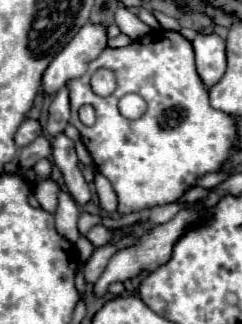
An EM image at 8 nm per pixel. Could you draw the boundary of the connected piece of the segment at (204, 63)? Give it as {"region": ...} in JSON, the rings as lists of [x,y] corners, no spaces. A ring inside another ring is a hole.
{"region":[[[196,35],[192,41],[196,55],[196,71],[206,89],[216,85],[226,71],[226,43],[218,35]]]}

